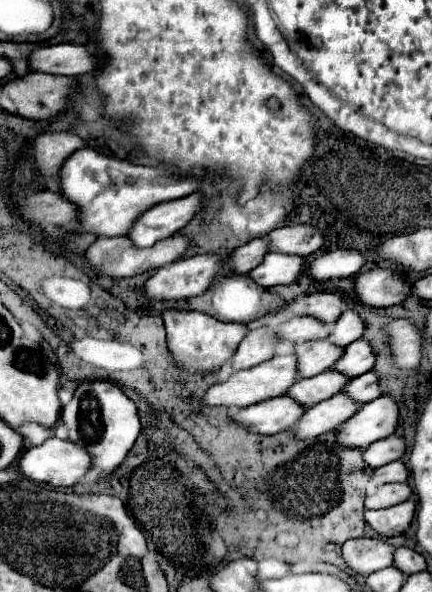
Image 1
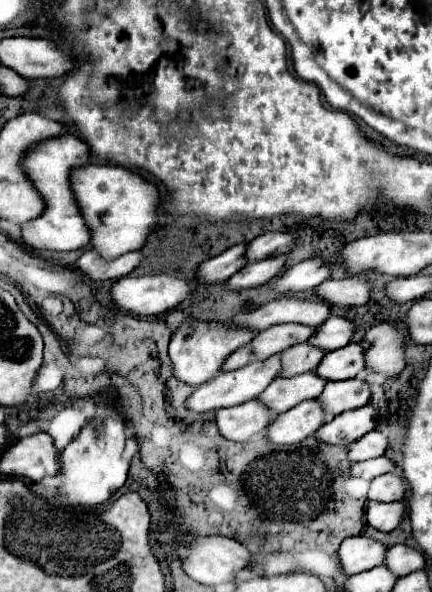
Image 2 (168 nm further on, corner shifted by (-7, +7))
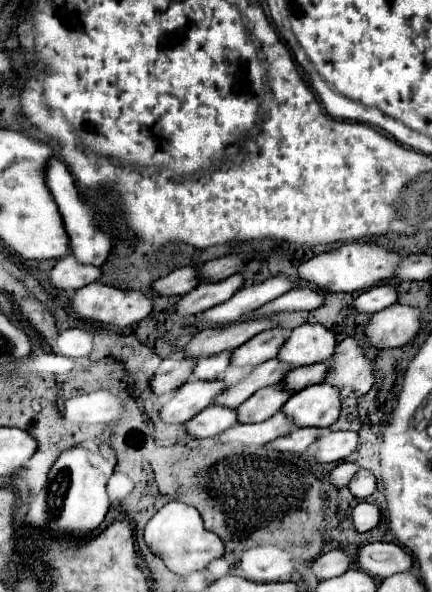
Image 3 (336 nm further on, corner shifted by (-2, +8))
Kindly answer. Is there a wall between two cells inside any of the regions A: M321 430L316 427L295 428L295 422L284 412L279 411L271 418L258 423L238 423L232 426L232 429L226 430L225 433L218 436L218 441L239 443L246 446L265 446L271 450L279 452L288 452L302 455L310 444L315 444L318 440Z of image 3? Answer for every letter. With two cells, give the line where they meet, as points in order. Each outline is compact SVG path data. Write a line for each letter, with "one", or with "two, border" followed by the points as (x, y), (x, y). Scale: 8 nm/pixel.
A: two, border (295, 428), (279, 437), (264, 445)

